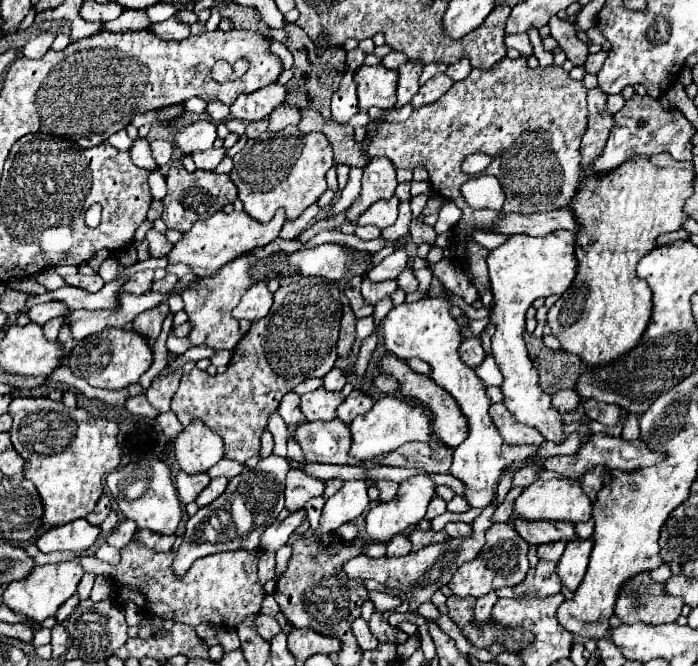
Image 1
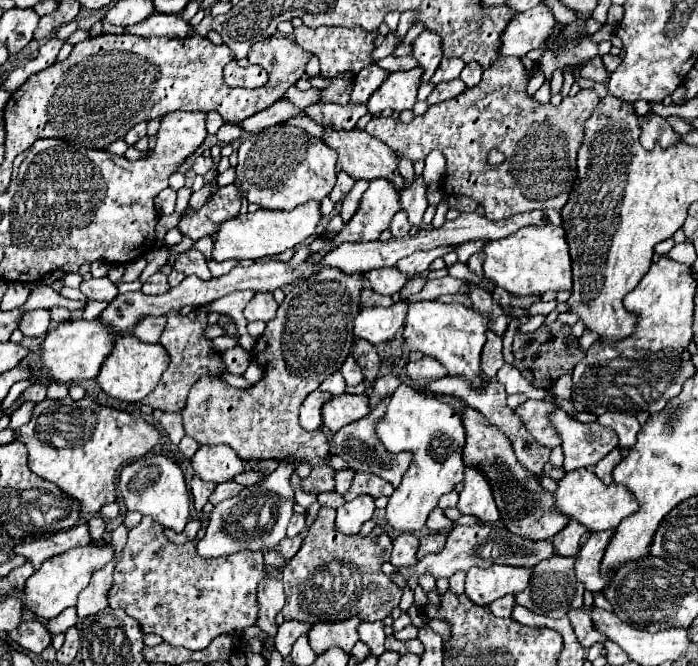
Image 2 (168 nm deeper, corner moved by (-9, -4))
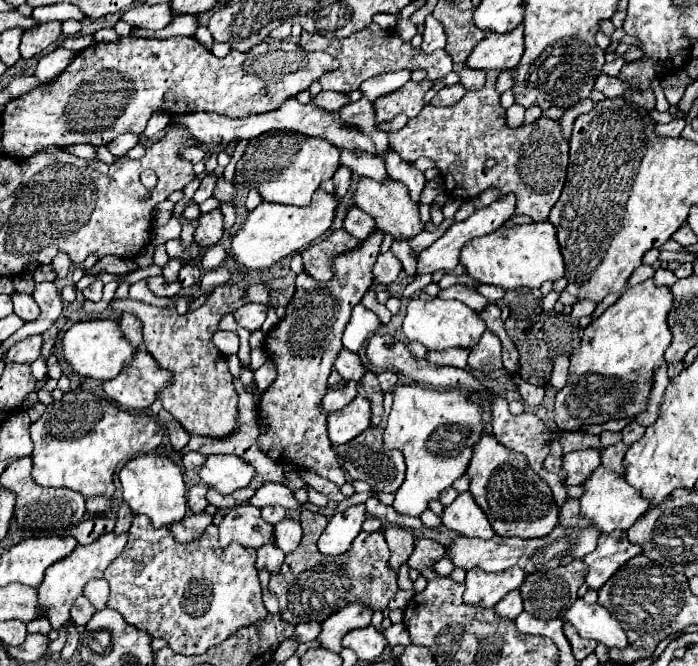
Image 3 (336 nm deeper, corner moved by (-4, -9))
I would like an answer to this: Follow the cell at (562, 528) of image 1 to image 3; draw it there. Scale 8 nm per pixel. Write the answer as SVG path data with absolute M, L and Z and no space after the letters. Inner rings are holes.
M484 435L484 439L480 439L480 443L476 445L466 475L472 477L470 493L488 517L496 535L536 539L548 535L558 525L560 509L556 507L546 481L532 471L524 455L506 449L492 435Z

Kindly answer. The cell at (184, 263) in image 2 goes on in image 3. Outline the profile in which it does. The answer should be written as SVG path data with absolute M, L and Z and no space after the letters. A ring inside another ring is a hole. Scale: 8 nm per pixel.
M188 263L188 265L184 265L182 267L182 271L180 271L180 283L182 283L182 287L184 289L190 289L190 287L194 287L194 285L198 285L200 283L200 277L202 277L202 267L198 267L198 265L192 265L192 263Z

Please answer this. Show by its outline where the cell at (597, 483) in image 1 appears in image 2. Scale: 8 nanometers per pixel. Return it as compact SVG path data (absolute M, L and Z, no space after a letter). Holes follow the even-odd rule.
M615 448L615 450L611 450L601 462L597 462L595 464L595 474L597 474L597 478L605 484L605 486L609 486L613 480L611 480L611 470L617 466L621 462L621 454L619 454L619 448Z

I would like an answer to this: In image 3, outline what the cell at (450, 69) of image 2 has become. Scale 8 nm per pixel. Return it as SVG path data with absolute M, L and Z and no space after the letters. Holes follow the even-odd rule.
M370 23L370 27L350 35L346 39L336 39L336 37L330 39L330 37L322 37L319 33L302 31L300 45L306 51L326 51L340 61L340 69L322 75L320 85L322 85L322 89L332 89L332 91L342 91L342 93L350 93L350 91L360 89L362 81L376 77L378 73L388 73L388 71L396 71L396 69L410 69L410 71L426 69L428 79L436 81L438 77L446 77L454 67L452 57L444 49L426 55L422 49L414 49L410 45L410 41L400 39L400 35L394 29L390 33L388 29L378 27L376 23Z

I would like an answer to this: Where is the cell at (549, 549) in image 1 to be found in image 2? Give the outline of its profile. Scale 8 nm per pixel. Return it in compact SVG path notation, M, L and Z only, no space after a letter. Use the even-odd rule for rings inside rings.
M569 522L567 526L565 526L565 530L561 530L561 534L557 534L557 538L553 538L553 550L555 550L555 554L559 554L559 556L577 556L577 552L579 552L579 538L581 538L581 534L585 532L587 528L585 526L581 526L581 524L577 524L577 522Z

